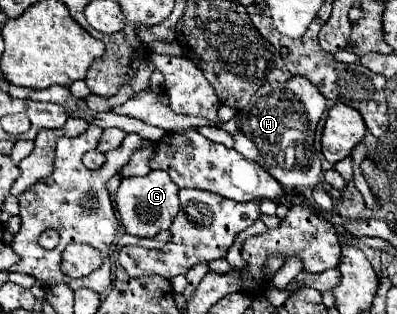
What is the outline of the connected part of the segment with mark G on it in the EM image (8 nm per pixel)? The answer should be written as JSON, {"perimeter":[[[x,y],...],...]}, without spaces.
{"perimeter":[[[151,170],[147,176],[121,178],[121,186],[115,194],[115,204],[125,230],[137,238],[153,238],[161,230],[169,230],[173,218],[179,212],[177,192],[177,184],[163,170]]]}

